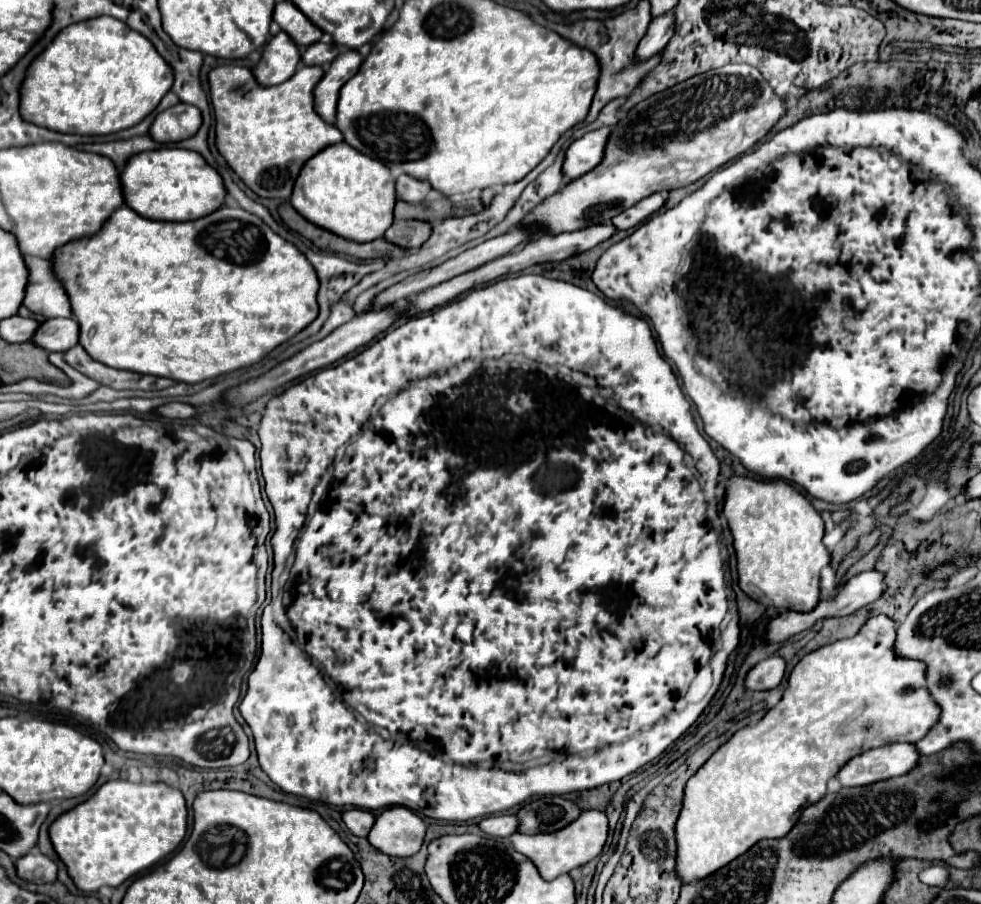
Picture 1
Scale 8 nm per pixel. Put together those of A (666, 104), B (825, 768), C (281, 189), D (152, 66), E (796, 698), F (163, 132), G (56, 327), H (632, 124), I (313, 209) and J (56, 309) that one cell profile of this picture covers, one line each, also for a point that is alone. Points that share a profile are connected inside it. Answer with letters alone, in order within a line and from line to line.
A H
B E
C
D
F
G
I
J

